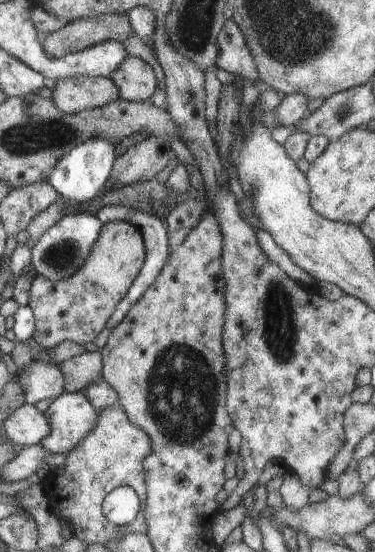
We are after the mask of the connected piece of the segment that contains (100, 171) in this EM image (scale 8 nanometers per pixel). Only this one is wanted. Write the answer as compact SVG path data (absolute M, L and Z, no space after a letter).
M100 135L73 147L73 150L56 161L47 182L52 183L68 200L72 199L81 203L99 198L99 195L103 194L104 187L108 186L108 178L116 160L115 146L117 144L109 136Z

